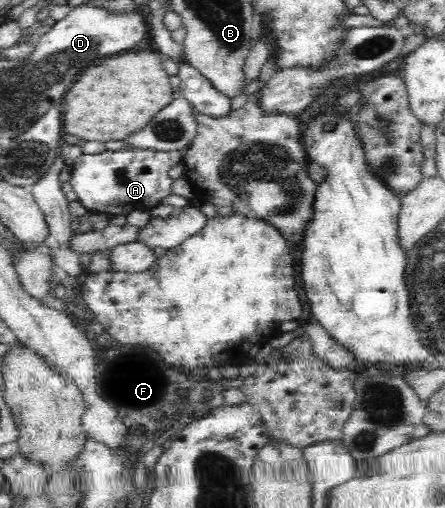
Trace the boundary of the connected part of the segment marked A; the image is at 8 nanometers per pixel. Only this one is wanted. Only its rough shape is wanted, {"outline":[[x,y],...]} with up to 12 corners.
{"outline":[[184,152],[82,154],[69,179],[90,213],[128,216],[171,194]]}

